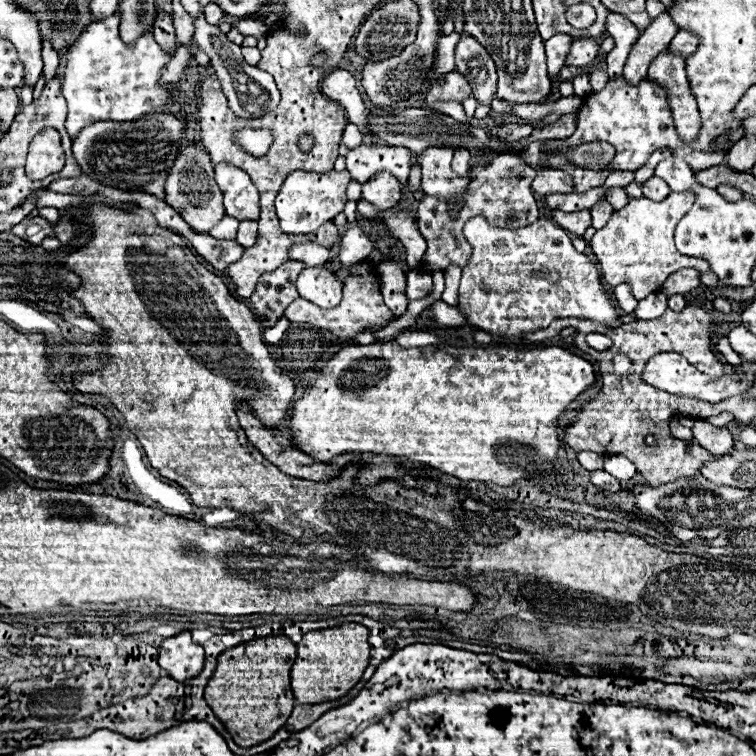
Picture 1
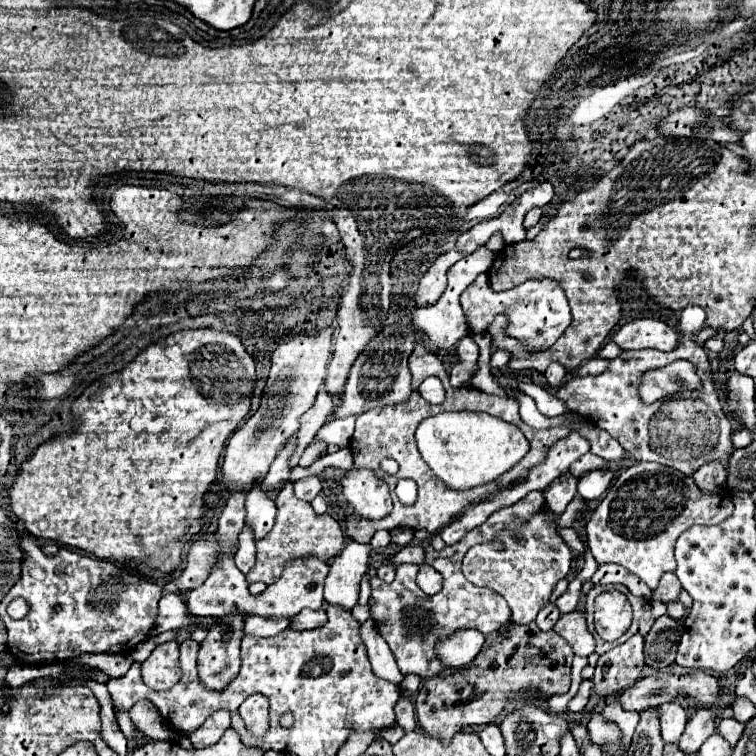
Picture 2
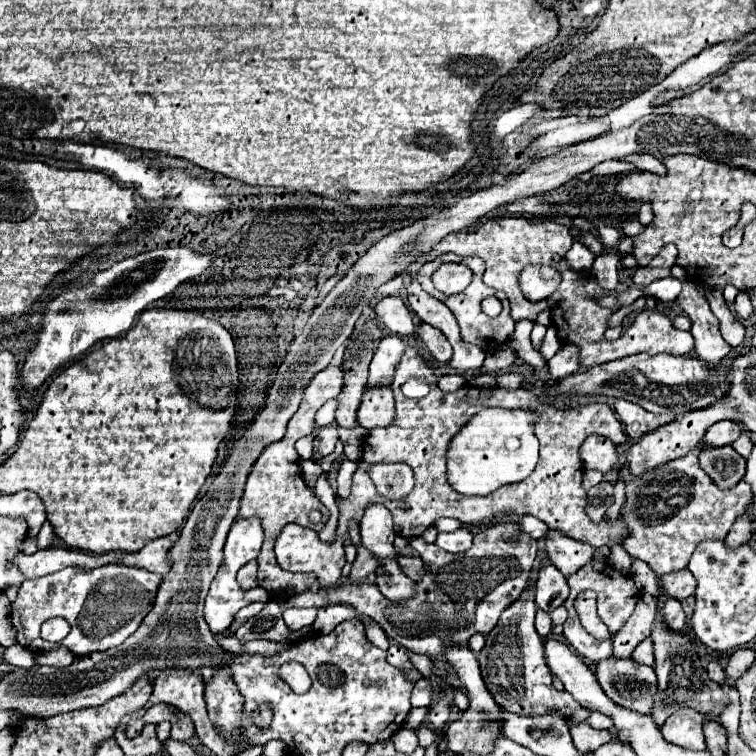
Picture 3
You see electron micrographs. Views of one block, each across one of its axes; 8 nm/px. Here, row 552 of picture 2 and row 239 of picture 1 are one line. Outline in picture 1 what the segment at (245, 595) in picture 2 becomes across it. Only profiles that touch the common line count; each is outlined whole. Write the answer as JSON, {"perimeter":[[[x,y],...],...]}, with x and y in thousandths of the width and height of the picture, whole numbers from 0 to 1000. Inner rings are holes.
{"perimeter":[[[296,286],[283,302],[278,302],[278,312],[280,315],[288,315],[288,317],[310,317],[312,315],[312,304],[315,304],[315,291],[304,288],[304,286]]]}

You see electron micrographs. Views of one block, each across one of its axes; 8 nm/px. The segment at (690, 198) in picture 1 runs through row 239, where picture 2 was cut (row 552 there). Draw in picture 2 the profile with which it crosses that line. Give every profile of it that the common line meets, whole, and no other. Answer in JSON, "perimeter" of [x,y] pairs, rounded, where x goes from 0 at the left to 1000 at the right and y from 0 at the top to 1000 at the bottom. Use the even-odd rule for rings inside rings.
{"perimeter":[[[839,611],[833,619],[823,622],[820,630],[812,635],[812,640],[804,646],[802,656],[786,675],[780,690],[775,693],[775,709],[778,722],[788,738],[791,746],[812,743],[841,759],[860,780],[870,775],[870,767],[878,757],[894,754],[889,720],[894,712],[910,701],[918,693],[952,693],[960,685],[966,685],[971,677],[971,664],[963,656],[955,656],[950,651],[929,651],[915,630],[905,630],[902,624],[876,616],[870,611]]]}

